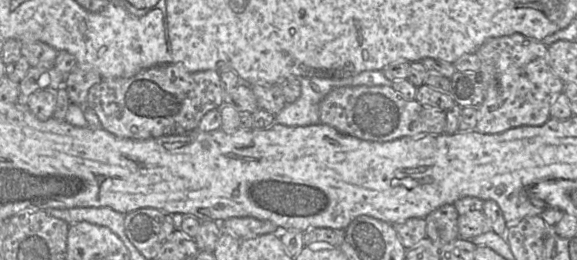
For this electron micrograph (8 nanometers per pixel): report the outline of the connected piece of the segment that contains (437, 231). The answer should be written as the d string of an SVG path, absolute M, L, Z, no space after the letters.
M453 204L443 205L428 214L426 221L426 238L434 243L447 244L459 237L459 214Z

